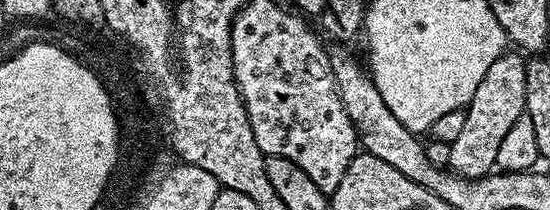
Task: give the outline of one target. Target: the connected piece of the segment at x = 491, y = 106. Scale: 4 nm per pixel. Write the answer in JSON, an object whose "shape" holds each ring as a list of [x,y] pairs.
{"shape":[[[507,50],[489,66],[477,94],[473,94],[465,109],[465,127],[451,143],[449,160],[446,167],[450,171],[469,177],[490,176],[496,171],[497,153],[505,134],[512,128],[517,118],[525,115],[525,66],[527,60],[518,51]]]}

